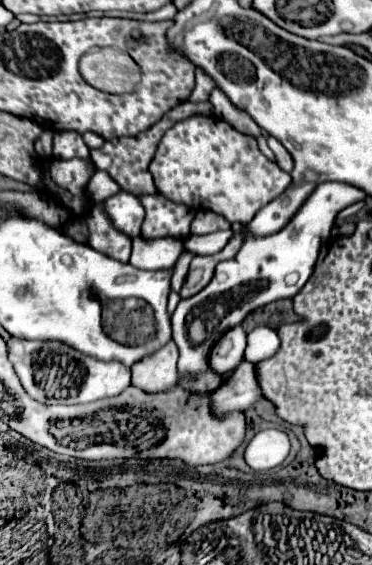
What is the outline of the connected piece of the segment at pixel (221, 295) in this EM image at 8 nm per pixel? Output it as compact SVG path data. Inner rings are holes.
M331 181L319 183L317 189L309 195L309 199L303 203L303 207L297 211L297 215L279 233L273 233L271 237L249 237L233 259L221 261L217 265L211 283L203 291L195 293L187 299L181 299L181 303L175 307L173 319L171 319L173 321L173 341L179 347L179 371L197 375L195 383L191 383L191 391L211 393L221 385L221 377L207 371L207 357L209 357L211 347L219 341L219 337L227 329L241 325L243 319L249 313L253 313L255 309L259 309L263 305L269 305L273 301L291 299L301 291L301 287L307 283L307 279L313 273L313 267L315 267L321 246L331 238L331 229L333 229L337 213L341 209L345 209L347 205L351 205L351 203L353 203L353 187L351 185L331 183ZM291 273L297 273L297 277L299 277L297 283L285 283L285 277L291 275Z

